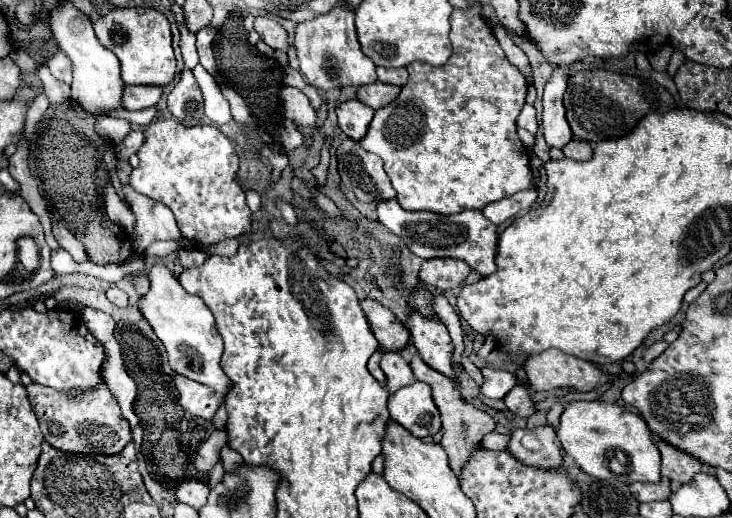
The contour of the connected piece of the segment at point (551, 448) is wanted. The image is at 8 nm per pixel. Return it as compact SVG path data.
M538 427L530 433L536 435L538 443L524 443L526 429L514 429L508 449L520 459L522 463L528 463L532 467L562 467L562 451L556 443L556 431L552 427Z

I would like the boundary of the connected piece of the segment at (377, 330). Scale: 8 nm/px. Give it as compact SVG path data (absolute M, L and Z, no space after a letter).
M372 299L360 301L360 307L362 307L362 311L370 323L370 329L374 333L374 337L378 339L382 351L398 353L408 345L410 333L396 319L396 315L390 309L382 307L378 301L372 301Z

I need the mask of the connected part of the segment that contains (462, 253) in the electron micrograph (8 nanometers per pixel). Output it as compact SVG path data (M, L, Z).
M396 199L378 203L378 221L398 235L414 255L422 259L434 257L452 257L466 261L472 269L476 269L482 277L494 271L494 255L496 255L496 225L490 223L482 211L462 211L456 215L436 215L428 211L404 211Z

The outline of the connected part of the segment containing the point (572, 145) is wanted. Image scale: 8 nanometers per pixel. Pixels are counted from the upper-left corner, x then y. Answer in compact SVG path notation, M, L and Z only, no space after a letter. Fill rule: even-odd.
M572 139L568 145L562 147L562 151L564 151L564 155L568 159L574 159L574 161L588 161L588 159L592 159L590 143L584 143L580 139Z

